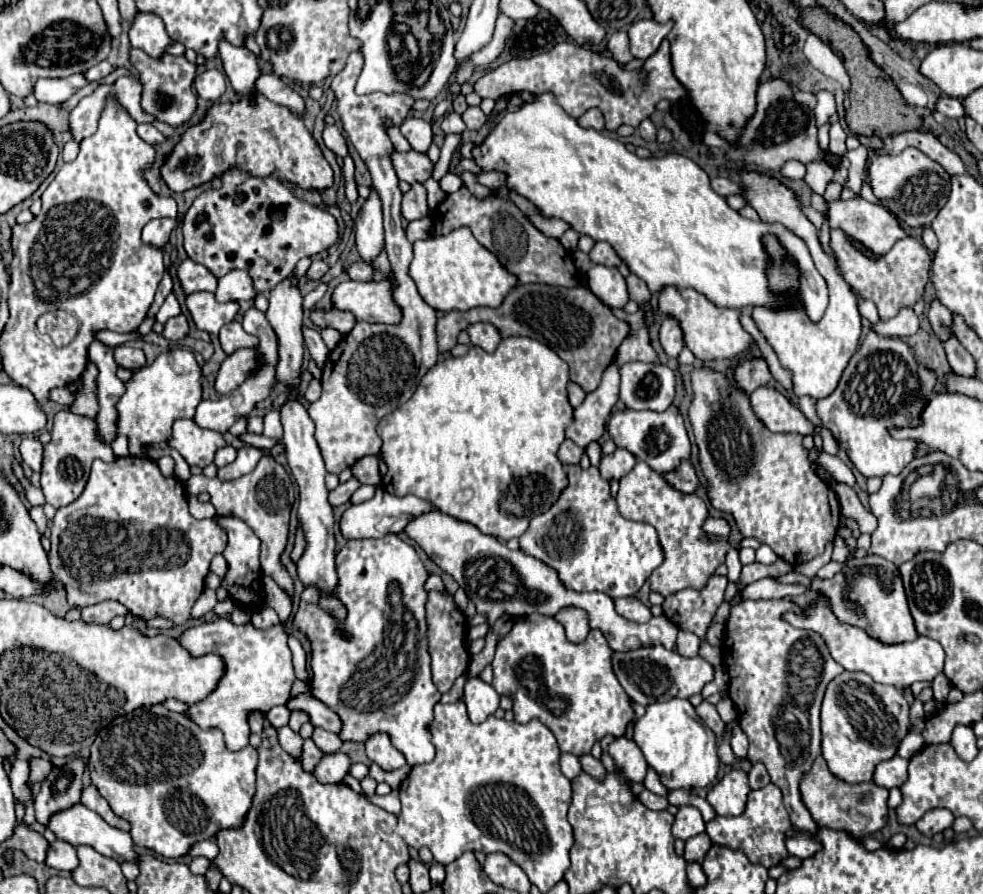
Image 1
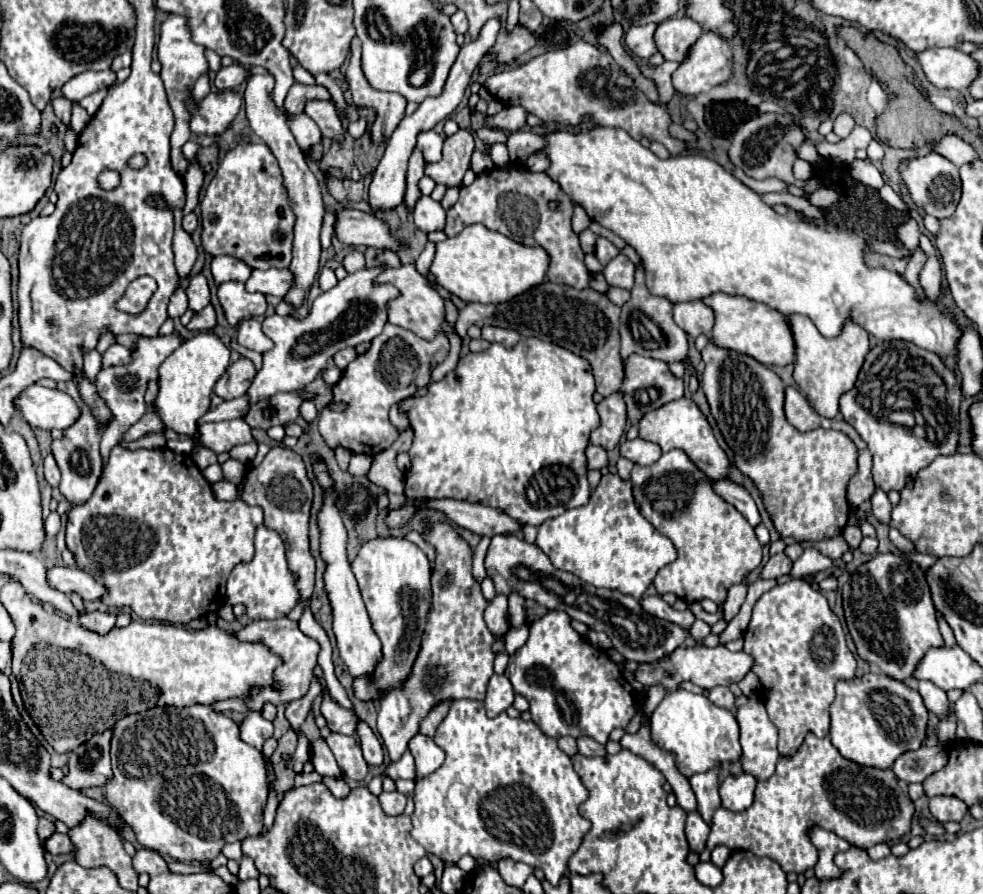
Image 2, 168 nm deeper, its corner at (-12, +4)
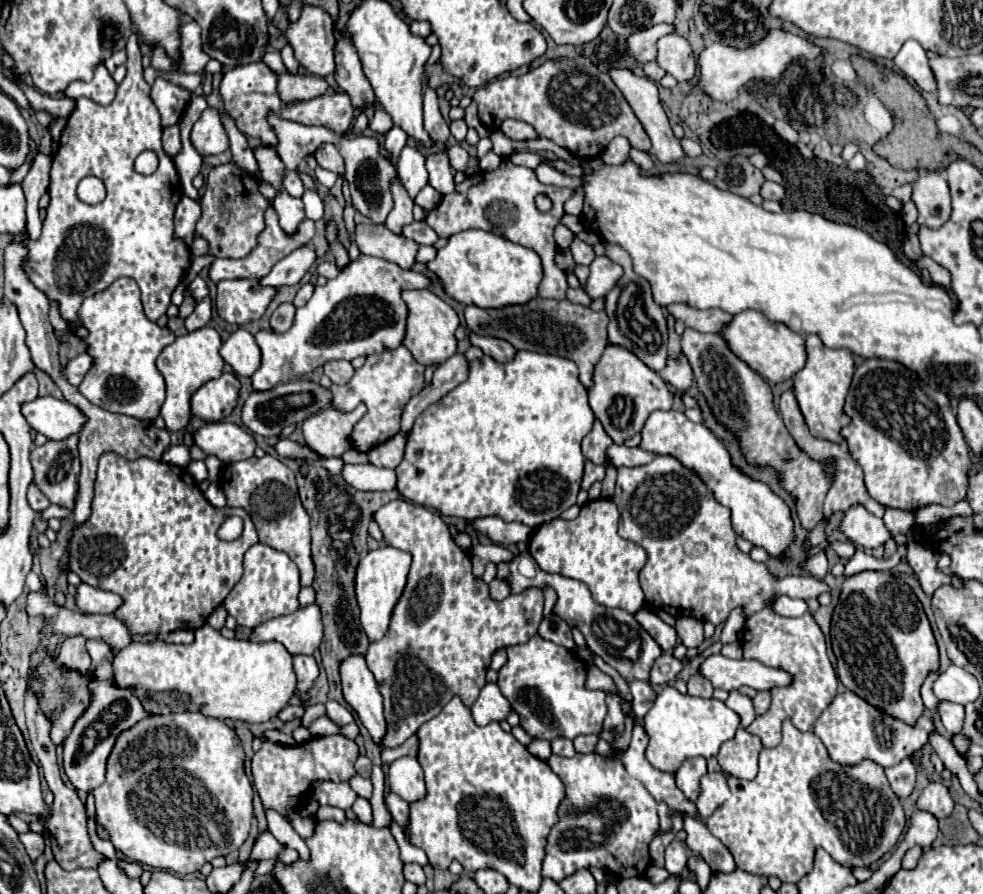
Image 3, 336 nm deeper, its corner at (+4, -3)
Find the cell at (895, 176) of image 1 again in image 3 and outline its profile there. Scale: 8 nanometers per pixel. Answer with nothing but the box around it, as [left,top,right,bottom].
[912,171,950,229]

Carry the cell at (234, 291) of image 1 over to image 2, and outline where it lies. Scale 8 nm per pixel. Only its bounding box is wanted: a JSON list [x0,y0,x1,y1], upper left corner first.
[246,268,294,298]

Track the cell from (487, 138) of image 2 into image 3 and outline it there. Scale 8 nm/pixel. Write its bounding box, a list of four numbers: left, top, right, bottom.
[509,151,545,169]

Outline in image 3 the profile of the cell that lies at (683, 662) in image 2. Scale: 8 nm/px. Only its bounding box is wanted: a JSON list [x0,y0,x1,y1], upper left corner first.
[698,655,792,691]

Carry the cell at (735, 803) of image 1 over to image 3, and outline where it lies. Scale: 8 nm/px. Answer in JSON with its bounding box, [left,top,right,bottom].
[696,771,730,817]

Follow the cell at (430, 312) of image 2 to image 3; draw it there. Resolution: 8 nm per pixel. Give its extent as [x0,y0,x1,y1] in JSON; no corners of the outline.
[404,291,460,365]

